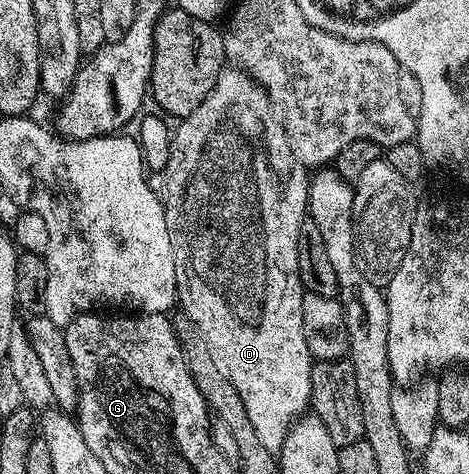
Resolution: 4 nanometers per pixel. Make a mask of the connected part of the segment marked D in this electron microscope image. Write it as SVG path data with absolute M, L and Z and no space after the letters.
M225 68L213 84L211 91L193 108L190 116L182 119L174 127L171 135L171 155L165 171L167 177L167 195L162 195L165 224L169 232L169 244L173 244L173 260L175 261L175 292L177 306L182 313L201 332L205 344L209 344L209 352L213 360L217 360L217 368L229 376L233 388L241 396L245 404L245 412L249 416L249 424L253 424L253 432L257 432L257 440L266 450L278 452L283 446L285 436L296 421L308 413L311 406L311 367L313 359L309 352L309 344L305 344L305 328L301 320L301 304L305 293L303 282L299 279L299 233L308 217L308 183L309 170L293 152L287 139L283 123L271 106L269 96L255 79L250 78L244 70Z

